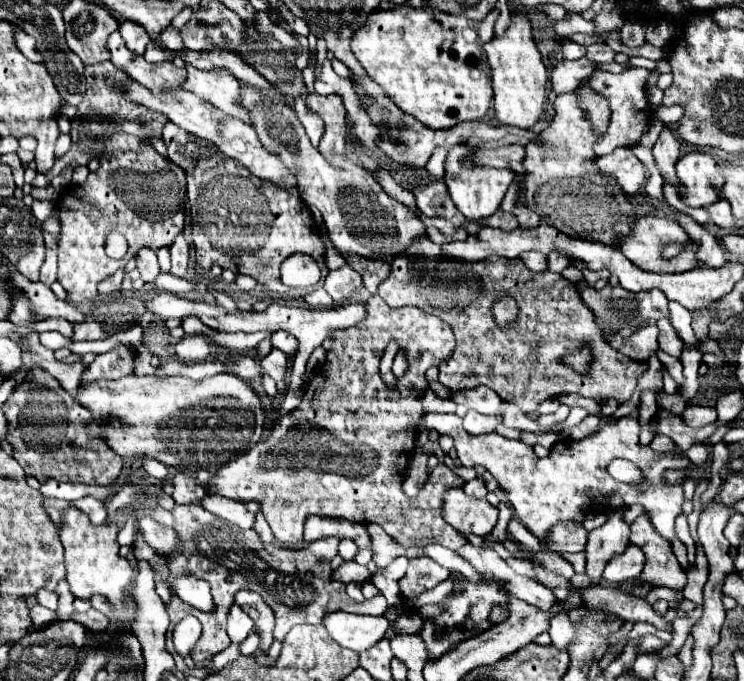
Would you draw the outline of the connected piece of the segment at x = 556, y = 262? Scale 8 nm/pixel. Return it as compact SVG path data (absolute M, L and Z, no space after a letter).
M560 253L548 255L548 270L554 271L554 273L562 273L566 267L570 267L570 261L564 255L560 255Z

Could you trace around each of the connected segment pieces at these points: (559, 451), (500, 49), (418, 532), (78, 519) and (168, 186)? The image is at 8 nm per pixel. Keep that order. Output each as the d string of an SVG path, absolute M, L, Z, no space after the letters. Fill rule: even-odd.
M432 413L426 417L428 425L440 435L454 439L454 449L464 467L486 467L500 487L508 493L508 503L514 507L520 523L526 525L538 539L546 539L546 533L560 521L582 521L586 513L628 509L640 503L648 513L654 529L674 541L674 519L682 513L682 489L680 485L666 485L664 473L668 469L684 469L690 461L680 451L676 453L654 453L650 447L638 443L641 428L636 417L624 416L621 422L605 426L584 439L562 439L550 451L548 457L539 458L532 446L524 445L516 439L506 439L498 433L490 435L470 435L462 427L462 419L454 413ZM612 459L628 459L638 465L644 479L638 485L618 483L606 473L606 465Z
M512 9L512 23L504 35L494 37L484 45L490 63L494 85L494 117L502 125L516 125L530 131L544 115L544 91L548 83L546 67L532 39L532 27L526 19L526 9Z
M374 295L368 299L366 319L344 331L334 331L332 337L336 339L334 347L328 351L324 367L306 383L302 403L288 413L286 419L278 421L268 439L222 465L208 485L212 485L214 493L228 499L262 501L264 517L284 547L302 543L304 519L316 513L350 523L378 523L404 547L440 543L452 551L462 549L468 539L442 519L442 493L463 486L462 479L452 469L446 465L434 467L424 491L414 499L402 491L404 469L406 463L410 463L422 419L418 393L428 389L424 367L427 371L433 365L438 366L454 351L450 325L418 307L394 309L386 305L380 295ZM390 339L396 339L399 348L405 351L408 364L414 365L410 367L410 371L414 371L414 391L410 389L410 393L392 393L380 379L378 363ZM282 433L294 433L294 441L282 441ZM306 433L310 433L310 437L306 437ZM382 441L384 445L372 445ZM278 445L282 445L282 449L278 449Z
M70 507L62 515L60 527L60 541L64 545L64 565L66 565L66 581L74 597L82 601L90 601L94 595L106 597L108 605L114 611L126 609L126 591L132 585L134 571L126 559L118 557L118 541L116 541L118 527L110 521L102 525L92 525L88 515L76 507Z
M142 147L140 151L116 151L112 157L102 157L100 167L92 171L84 185L62 193L58 199L60 207L60 243L58 243L58 283L68 291L68 301L84 303L92 301L98 291L98 283L112 273L106 273L106 251L104 241L106 235L116 231L128 239L130 251L126 259L134 257L140 247L160 249L170 247L174 237L184 227L184 201L186 201L186 175L184 171L174 165L170 159L158 155L152 147Z

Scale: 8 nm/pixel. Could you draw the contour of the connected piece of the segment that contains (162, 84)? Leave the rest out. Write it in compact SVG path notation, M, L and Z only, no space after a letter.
M118 31L108 37L108 49L112 53L112 63L132 75L140 85L146 85L146 89L154 89L154 93L160 93L162 89L176 87L178 79L174 79L174 63L146 63L144 57L138 57L126 49Z

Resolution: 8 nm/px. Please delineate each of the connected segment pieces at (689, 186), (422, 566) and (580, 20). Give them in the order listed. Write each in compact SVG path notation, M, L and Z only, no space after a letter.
M688 153L688 155L678 159L676 173L678 173L680 185L682 185L682 193L678 193L678 197L684 205L688 205L688 207L706 207L708 203L716 203L720 199L720 195L714 187L722 185L724 179L722 179L722 173L716 169L716 161L714 161L712 155Z
M430 557L410 559L408 571L400 579L400 593L408 603L412 603L418 599L420 593L436 587L444 579L448 579L448 569L440 567Z
M568 13L568 17L564 21L556 21L554 23L554 31L560 37L568 37L568 35L574 35L574 33L596 35L596 23L594 21L586 21L582 15Z

